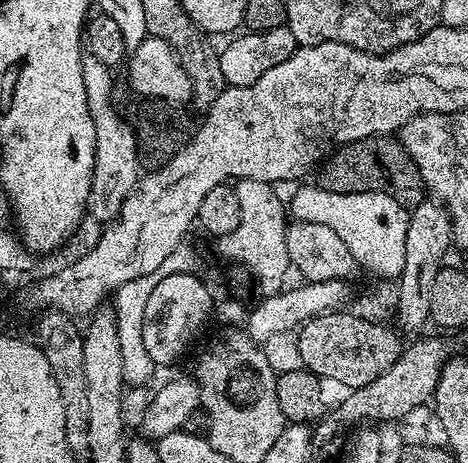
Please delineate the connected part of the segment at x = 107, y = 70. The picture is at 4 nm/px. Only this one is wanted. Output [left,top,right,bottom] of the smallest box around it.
[82,53,142,224]

